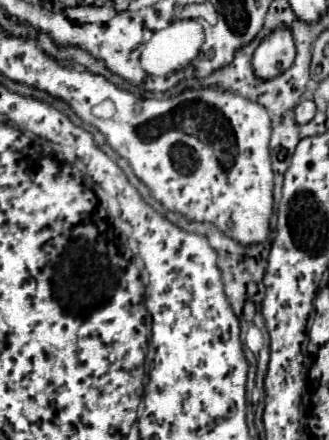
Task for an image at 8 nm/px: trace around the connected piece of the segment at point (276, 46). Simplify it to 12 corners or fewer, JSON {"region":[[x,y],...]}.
{"region":[[288,29],[272,31],[254,51],[254,75],[274,79],[294,63]]}

